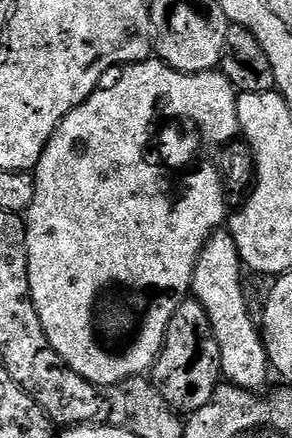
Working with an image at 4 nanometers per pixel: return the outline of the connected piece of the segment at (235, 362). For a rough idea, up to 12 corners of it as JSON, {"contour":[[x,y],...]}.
{"contour":[[228,231],[200,251],[192,297],[208,311],[223,378],[270,376],[244,266]]}

